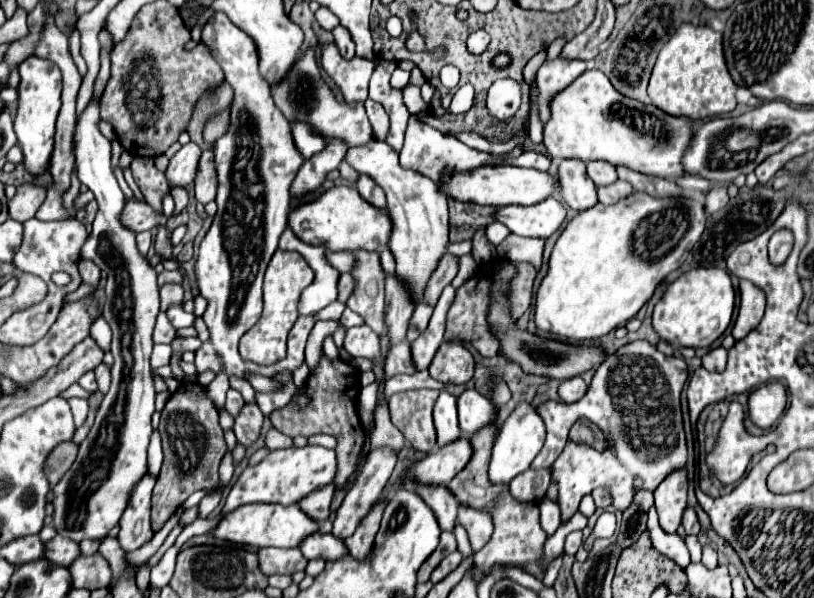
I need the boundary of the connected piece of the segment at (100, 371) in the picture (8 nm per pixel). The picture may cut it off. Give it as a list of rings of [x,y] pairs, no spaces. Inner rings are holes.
[[[100,362],[100,364],[98,364],[96,368],[94,368],[94,372],[96,372],[96,382],[98,382],[98,390],[106,394],[108,386],[110,386],[110,366],[108,366],[108,364],[104,364],[104,362]]]

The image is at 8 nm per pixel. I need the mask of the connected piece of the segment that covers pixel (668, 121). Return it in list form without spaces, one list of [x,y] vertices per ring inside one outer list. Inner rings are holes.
[[[586,70],[572,86],[556,94],[550,106],[552,116],[544,126],[544,146],[556,162],[570,158],[582,162],[606,160],[648,176],[668,180],[686,176],[682,158],[694,138],[694,130],[686,118],[670,116],[654,104],[642,104],[620,94],[600,70]]]

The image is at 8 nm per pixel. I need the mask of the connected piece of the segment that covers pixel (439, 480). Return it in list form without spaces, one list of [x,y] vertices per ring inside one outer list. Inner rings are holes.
[[[460,436],[458,440],[436,448],[424,460],[410,466],[406,478],[418,480],[422,484],[448,484],[472,458],[472,444],[470,438]]]

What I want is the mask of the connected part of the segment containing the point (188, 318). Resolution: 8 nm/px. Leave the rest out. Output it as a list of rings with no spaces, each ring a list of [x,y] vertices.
[[[178,304],[170,306],[166,314],[168,314],[168,318],[170,318],[170,322],[172,322],[174,328],[184,328],[184,326],[192,326],[194,324],[194,314],[184,312],[182,306],[178,306]]]

